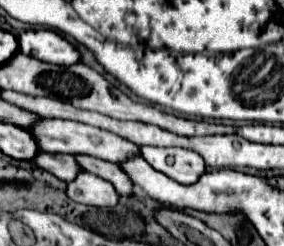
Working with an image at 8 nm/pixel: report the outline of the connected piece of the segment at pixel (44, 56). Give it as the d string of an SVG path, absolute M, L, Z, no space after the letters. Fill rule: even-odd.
M50 29L22 31L18 35L18 49L24 55L30 55L52 65L72 65L80 59L78 51L64 37Z

